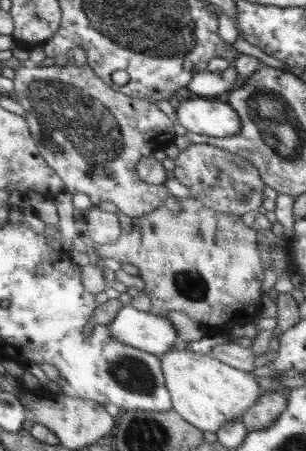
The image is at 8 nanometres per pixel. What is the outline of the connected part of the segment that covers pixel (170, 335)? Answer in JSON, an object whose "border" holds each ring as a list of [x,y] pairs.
{"border":[[[123,305],[109,322],[111,337],[135,348],[160,356],[177,340],[177,330],[167,317]]]}

